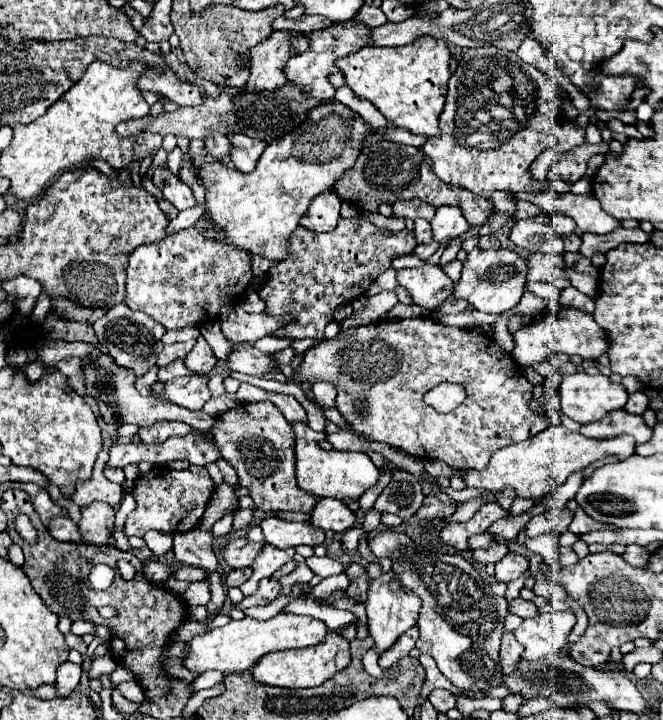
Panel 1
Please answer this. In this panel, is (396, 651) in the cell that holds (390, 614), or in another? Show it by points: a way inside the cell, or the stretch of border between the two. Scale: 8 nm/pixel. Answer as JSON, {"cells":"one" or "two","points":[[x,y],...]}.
{"cells":"two","points":[[379,654],[389,649],[406,630],[416,626]]}

